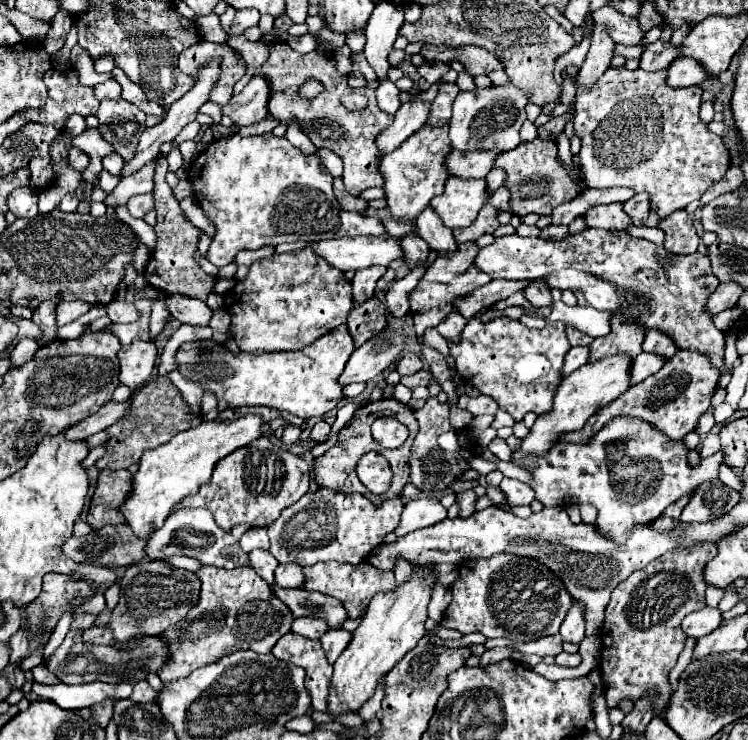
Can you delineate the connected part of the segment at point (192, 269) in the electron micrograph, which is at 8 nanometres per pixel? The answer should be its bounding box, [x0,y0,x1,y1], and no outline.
[145,155,215,301]

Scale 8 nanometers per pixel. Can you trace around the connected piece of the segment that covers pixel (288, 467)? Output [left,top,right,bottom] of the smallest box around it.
[177,437,309,531]

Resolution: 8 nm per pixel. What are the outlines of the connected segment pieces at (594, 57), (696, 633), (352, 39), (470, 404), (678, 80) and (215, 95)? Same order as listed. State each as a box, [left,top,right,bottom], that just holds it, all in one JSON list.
[[577,27,615,89],[681,607,721,637],[347,31,365,55],[457,395,499,415],[667,59,709,87],[210,86,233,106]]

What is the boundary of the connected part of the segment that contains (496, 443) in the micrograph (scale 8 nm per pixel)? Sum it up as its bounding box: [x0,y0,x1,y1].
[487,437,511,461]

